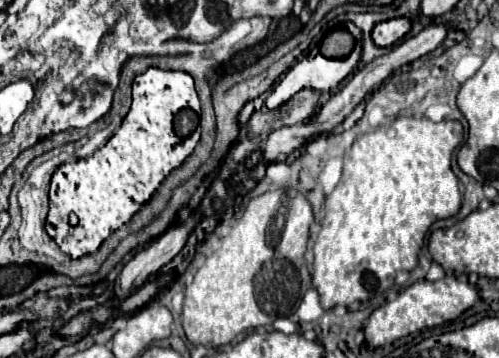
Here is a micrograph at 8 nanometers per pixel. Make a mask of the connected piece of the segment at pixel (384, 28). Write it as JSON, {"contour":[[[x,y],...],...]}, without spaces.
{"contour":[[[405,16],[379,22],[373,30],[373,40],[379,48],[389,48],[411,30],[411,20]]]}

